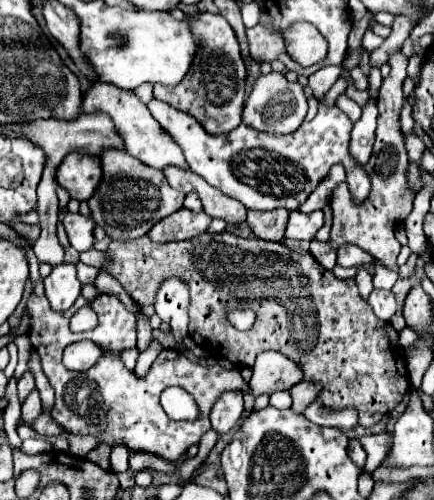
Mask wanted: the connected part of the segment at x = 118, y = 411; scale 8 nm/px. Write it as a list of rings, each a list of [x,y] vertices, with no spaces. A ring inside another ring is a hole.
[[[34,293],[26,301],[31,328],[29,338],[34,347],[42,347],[42,367],[44,367],[44,373],[50,385],[56,391],[56,403],[52,409],[52,417],[58,425],[64,425],[68,433],[82,435],[82,437],[94,435],[94,437],[100,437],[102,443],[112,443],[112,447],[128,445],[132,453],[144,451],[144,453],[158,455],[168,461],[178,461],[186,453],[186,449],[190,445],[196,445],[200,437],[212,427],[208,421],[208,413],[212,405],[216,403],[216,399],[224,391],[236,389],[244,393],[248,389],[238,369],[234,371],[222,369],[217,359],[212,356],[205,357],[207,366],[198,365],[198,363],[192,363],[188,355],[176,349],[162,349],[162,353],[156,357],[156,363],[152,363],[148,375],[140,379],[134,371],[128,371],[124,363],[118,359],[118,353],[122,349],[136,347],[136,315],[130,313],[116,295],[98,295],[90,303],[92,309],[98,313],[96,329],[84,331],[84,333],[72,333],[68,327],[70,317],[82,305],[86,305],[86,299],[82,295],[76,299],[76,305],[72,305],[72,309],[64,313],[50,309],[48,299],[38,297]],[[78,339],[92,339],[98,345],[102,345],[102,349],[106,351],[106,355],[92,369],[82,371],[82,373],[68,371],[62,365],[62,353],[66,345]],[[172,385],[186,389],[194,397],[198,411],[200,411],[196,421],[168,419],[168,415],[164,413],[160,405],[160,393]]]

